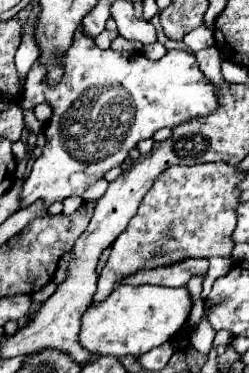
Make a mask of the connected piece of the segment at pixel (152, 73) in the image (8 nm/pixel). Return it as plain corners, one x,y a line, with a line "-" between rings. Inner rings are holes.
78,31
72,47
64,55
64,67
66,73
60,85
52,89
44,85
44,65
40,65
38,61
32,65
24,83
20,105
24,109
30,109
36,107
38,103
48,101
54,113
44,129
46,145
42,149
42,157
34,161
32,173
24,181
20,193
22,207
32,205
36,199
44,199
46,205
52,205
54,201
62,201
70,195
80,197
90,185
102,179
110,169
120,167
128,159
130,149
138,145
138,141
152,137
162,127
174,127
174,125
182,125
184,121
192,121
196,117
206,117
220,107
216,87
206,79
206,75
198,67
196,57
188,51
172,49
160,61
150,61
140,51
132,51
132,53
120,53
112,49
102,51
94,45
92,39
84,37

